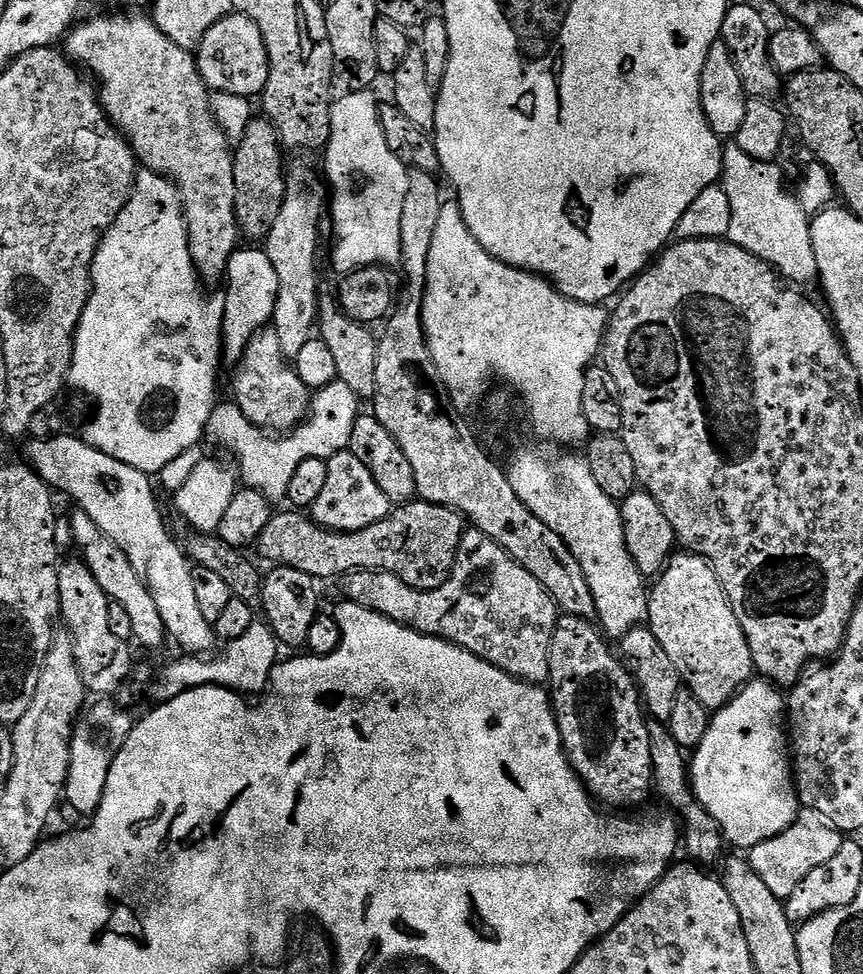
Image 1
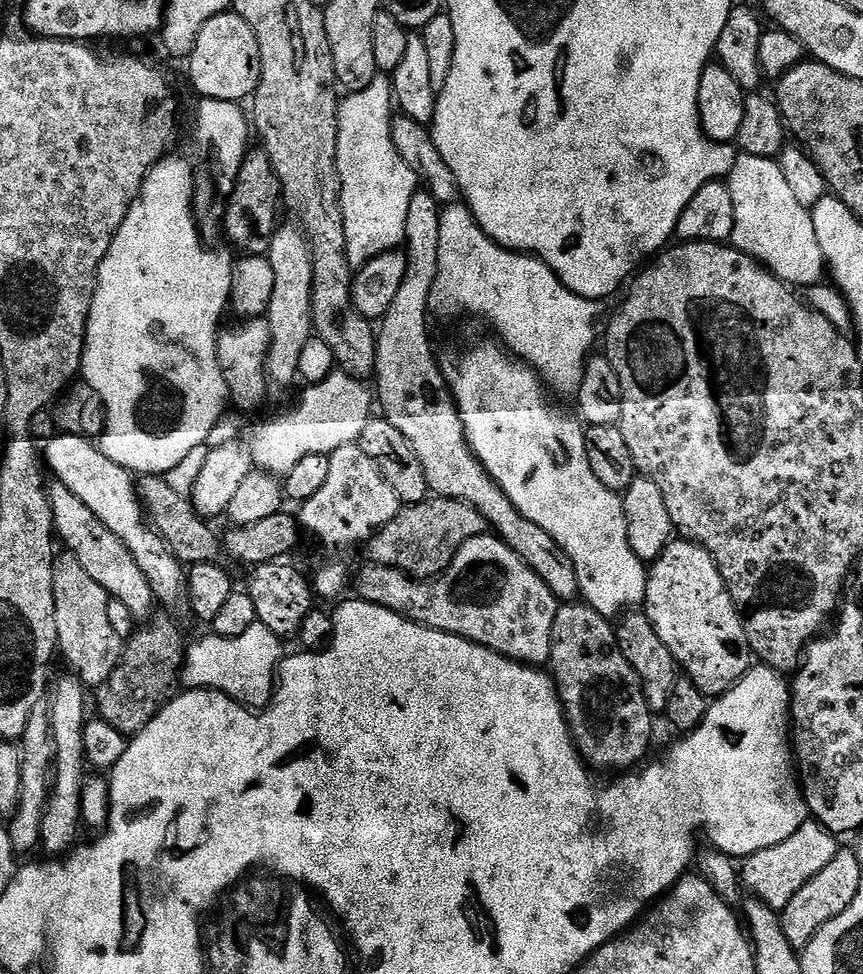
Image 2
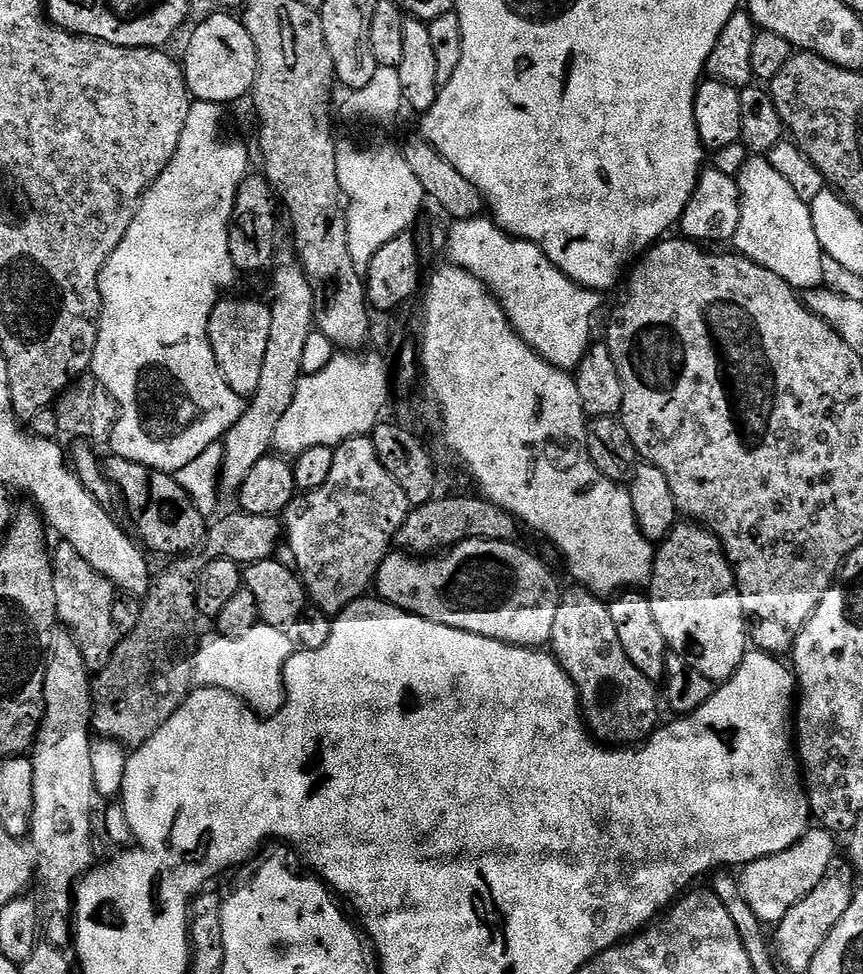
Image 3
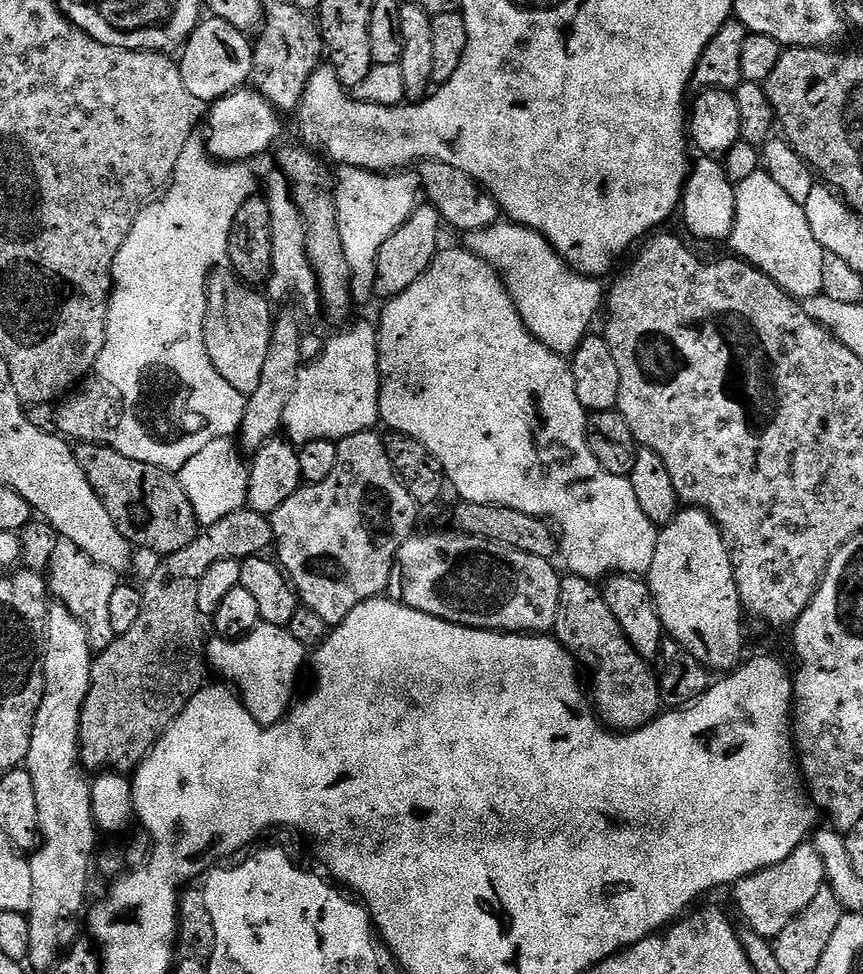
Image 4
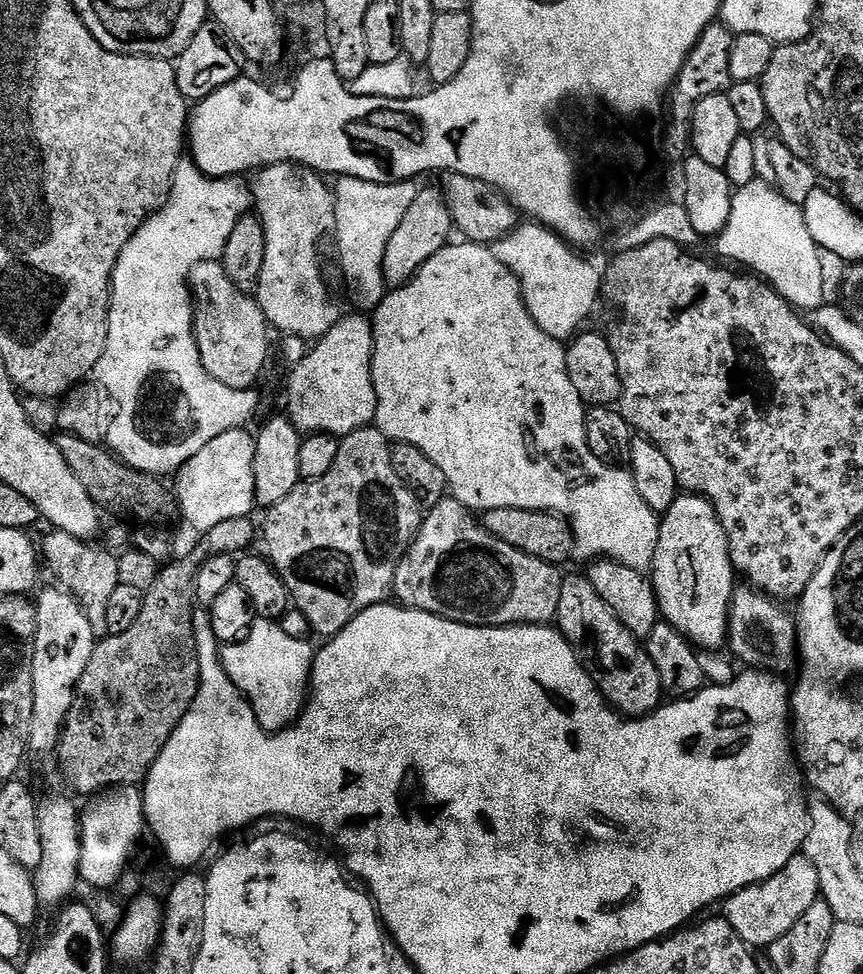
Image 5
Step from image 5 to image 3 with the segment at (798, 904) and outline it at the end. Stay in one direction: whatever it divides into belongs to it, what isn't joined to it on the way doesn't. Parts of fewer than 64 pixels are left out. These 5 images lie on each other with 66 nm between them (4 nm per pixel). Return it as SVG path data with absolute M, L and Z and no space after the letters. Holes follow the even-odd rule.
M812 826L801 840L794 842L794 846L773 856L758 858L739 869L740 893L761 924L774 926L782 922L786 913L793 906L798 906L798 902L802 902L802 898L806 898L806 894L810 894L818 882L822 882L822 878L833 867L832 859L836 856L836 844L832 840L835 840L833 833Z

